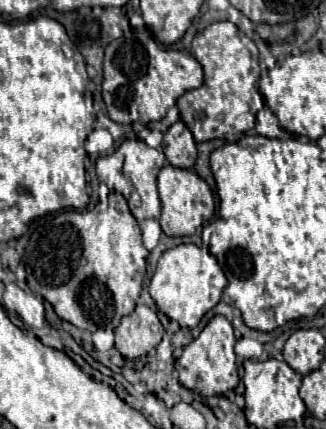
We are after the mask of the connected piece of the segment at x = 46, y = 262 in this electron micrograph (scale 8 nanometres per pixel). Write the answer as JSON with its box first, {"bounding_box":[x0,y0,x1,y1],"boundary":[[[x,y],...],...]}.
{"bounding_box":[23,193,148,333],"boundary":[[[109,193],[107,203],[99,203],[93,211],[63,211],[35,221],[23,261],[29,289],[49,301],[61,319],[93,333],[97,329],[115,329],[121,317],[133,313],[142,291],[148,255],[141,243],[139,223],[131,215],[125,197]]]}

